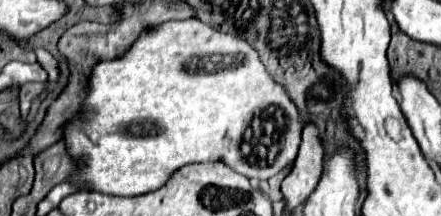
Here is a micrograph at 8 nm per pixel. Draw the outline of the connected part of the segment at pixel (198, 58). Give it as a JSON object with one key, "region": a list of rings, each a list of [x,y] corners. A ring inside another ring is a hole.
{"region":[[[185,19],[165,21],[157,27],[143,29],[137,41],[133,41],[133,45],[121,53],[121,57],[95,63],[89,73],[89,85],[85,99],[81,101],[81,111],[77,111],[67,125],[63,125],[61,139],[65,141],[65,151],[75,167],[65,179],[69,185],[77,187],[79,191],[97,191],[121,197],[155,191],[175,169],[189,163],[223,161],[233,171],[253,181],[269,179],[297,157],[301,121],[297,107],[287,97],[283,87],[267,75],[257,51],[249,43],[215,31],[197,19]],[[273,105],[275,111],[279,111],[275,113],[277,145],[273,149],[273,159],[259,159],[259,167],[249,165],[239,149],[243,133],[257,113]]]}

